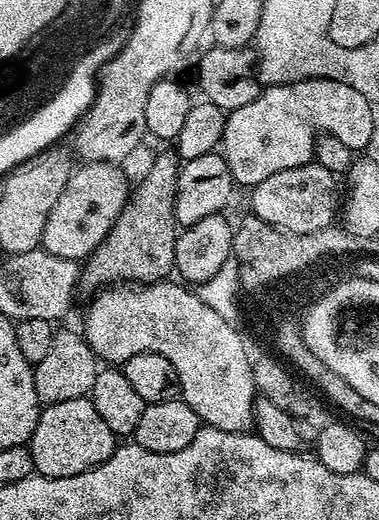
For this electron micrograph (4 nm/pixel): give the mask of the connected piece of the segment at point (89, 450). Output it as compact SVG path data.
M87 397L45 405L32 433L30 449L37 474L47 478L65 478L102 464L116 451L117 445L118 435L110 432L110 427L94 409L91 397Z

